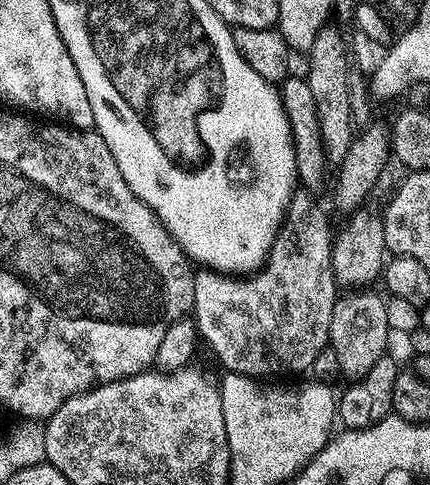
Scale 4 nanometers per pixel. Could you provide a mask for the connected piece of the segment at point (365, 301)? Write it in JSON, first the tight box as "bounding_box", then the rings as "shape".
{"bounding_box":[328,290,390,381],"shape":[[[352,290],[347,294],[341,295],[334,306],[334,314],[330,318],[330,334],[328,335],[329,345],[338,356],[338,366],[341,373],[349,381],[360,380],[370,371],[370,366],[378,362],[389,351],[388,336],[390,329],[386,320],[386,306],[384,305],[385,297],[379,296],[376,290]]]}

